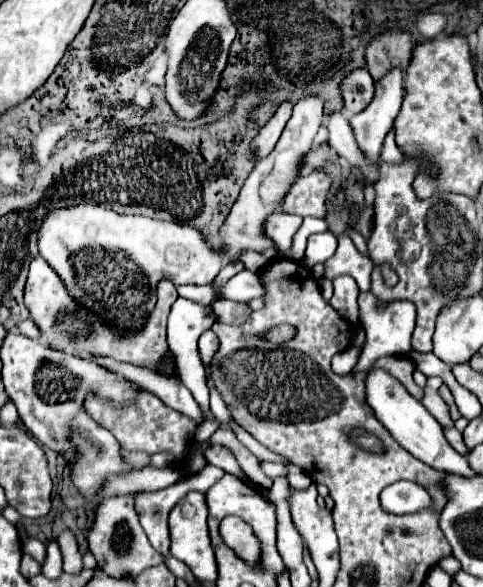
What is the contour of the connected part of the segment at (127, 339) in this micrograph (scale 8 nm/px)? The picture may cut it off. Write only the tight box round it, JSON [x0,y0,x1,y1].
[24,256,178,370]

